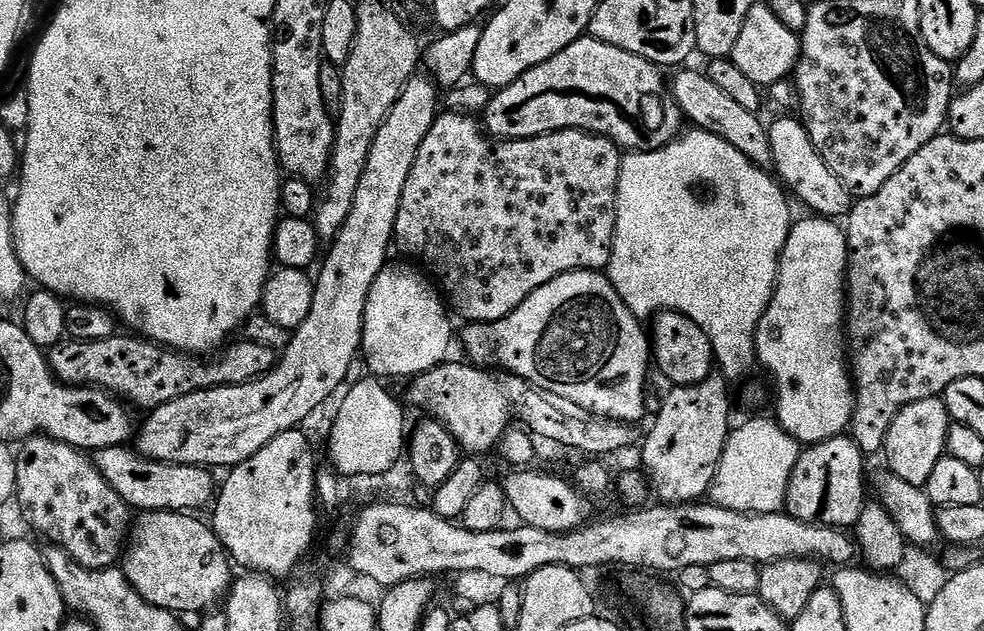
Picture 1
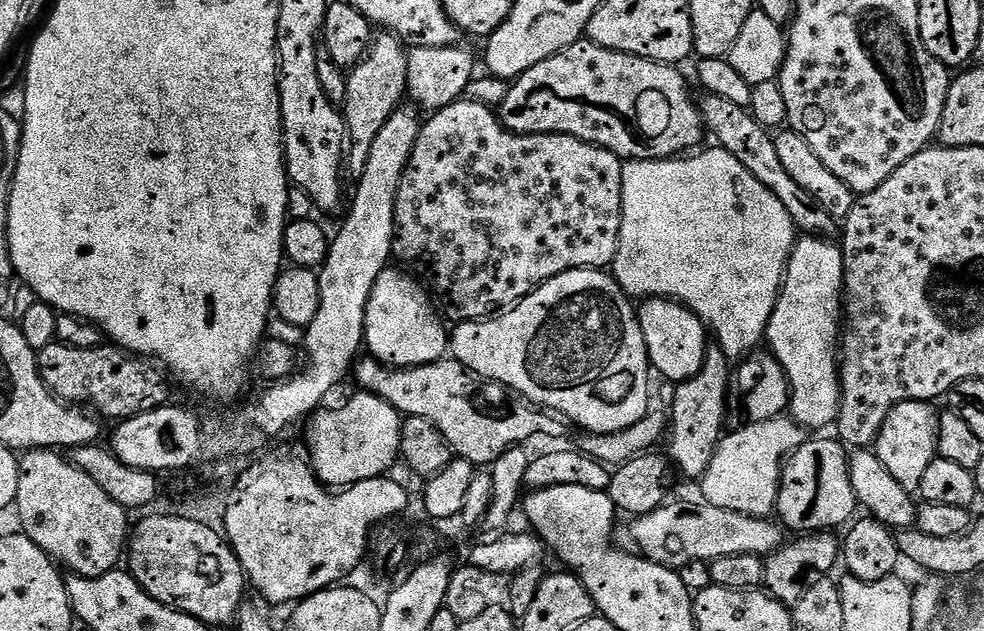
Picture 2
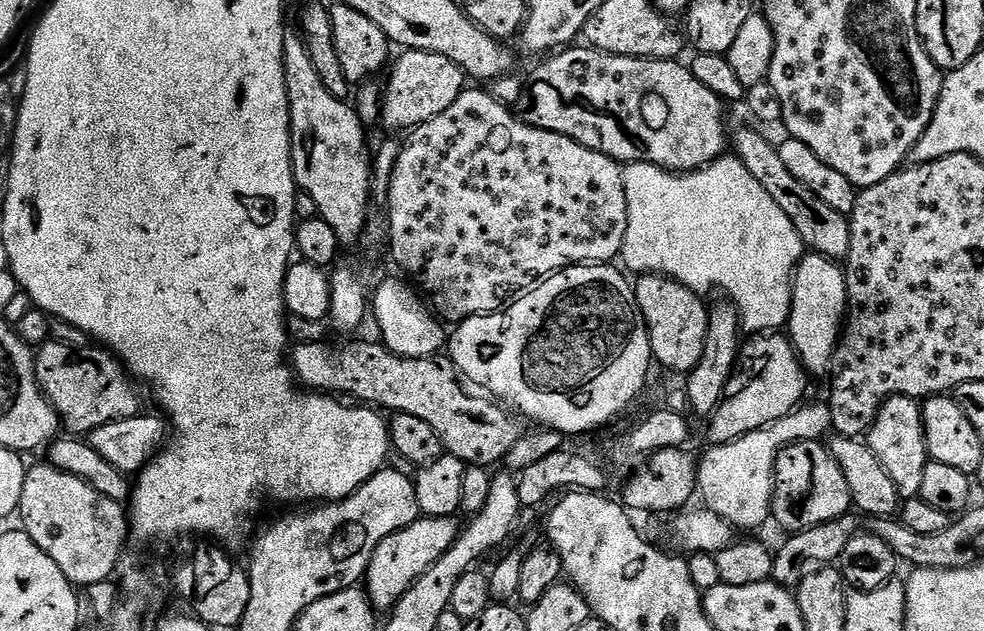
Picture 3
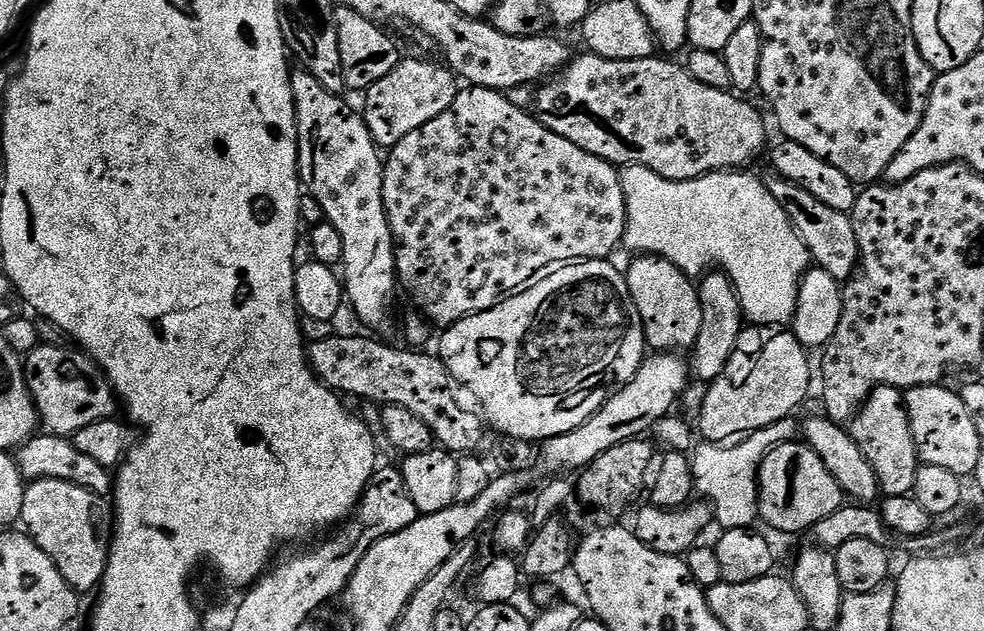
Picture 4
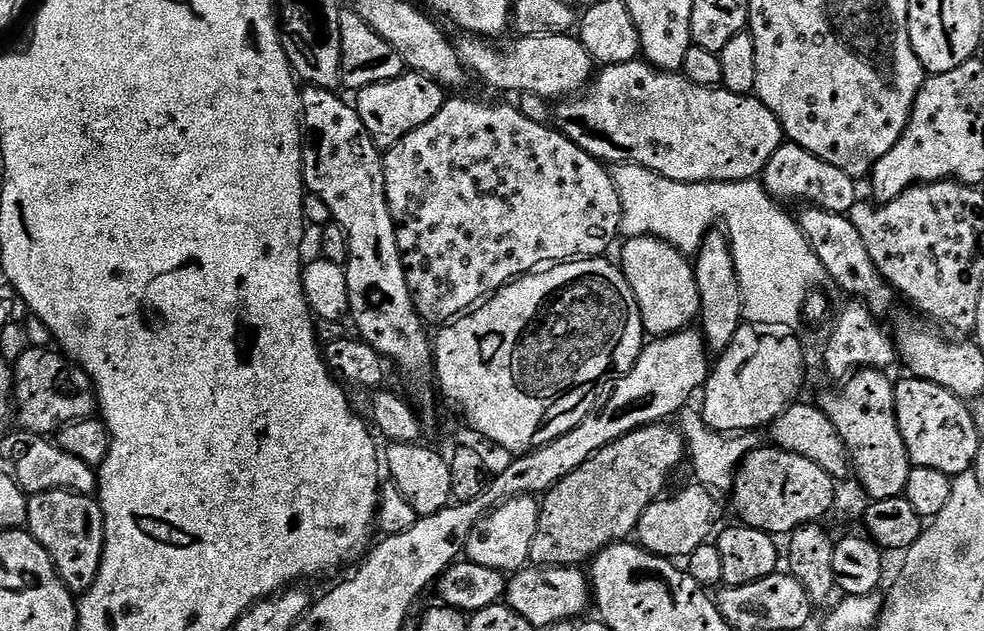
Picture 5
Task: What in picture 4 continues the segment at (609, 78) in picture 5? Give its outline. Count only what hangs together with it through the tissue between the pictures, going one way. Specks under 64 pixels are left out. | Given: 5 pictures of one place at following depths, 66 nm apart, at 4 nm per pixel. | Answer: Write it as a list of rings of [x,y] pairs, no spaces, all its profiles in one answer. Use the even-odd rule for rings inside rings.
[[[591,54],[583,55],[578,57],[577,60],[576,57],[569,59],[568,65],[560,69],[559,72],[547,77],[535,89],[535,92],[537,91],[536,108],[534,107],[536,120],[542,122],[542,126],[554,130],[554,134],[574,142],[574,146],[578,146],[582,150],[586,150],[590,154],[594,154],[598,158],[602,158],[606,162],[617,166],[637,164],[643,168],[649,168],[654,170],[654,174],[658,174],[667,180],[693,180],[711,172],[740,170],[748,166],[751,160],[756,160],[763,154],[764,143],[768,140],[768,128],[764,125],[764,120],[760,117],[759,110],[754,105],[747,104],[744,101],[747,99],[741,98],[735,91],[723,92],[722,90],[714,90],[714,86],[702,86],[702,82],[698,82],[693,78],[683,63],[675,64],[672,61],[675,59],[672,58],[656,60],[657,57],[655,55],[650,55],[641,60],[611,60],[610,58],[602,58],[601,56],[593,56]]]

